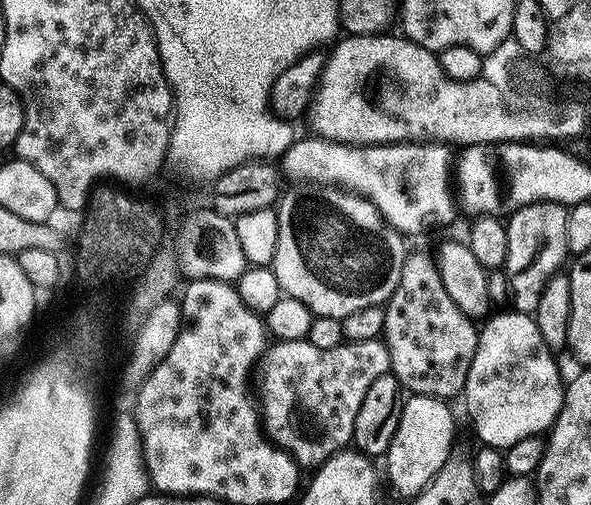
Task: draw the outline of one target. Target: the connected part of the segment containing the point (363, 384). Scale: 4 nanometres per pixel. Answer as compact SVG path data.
M307 338L285 341L284 362L290 367L290 428L293 432L338 432L353 441L356 414L372 382L391 371L390 350L381 339L351 340L337 348L321 349Z

